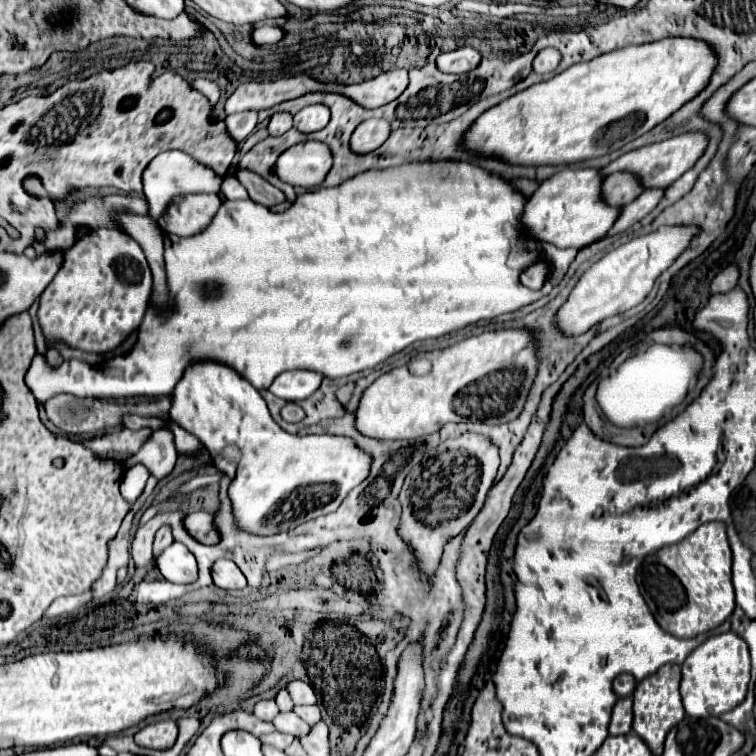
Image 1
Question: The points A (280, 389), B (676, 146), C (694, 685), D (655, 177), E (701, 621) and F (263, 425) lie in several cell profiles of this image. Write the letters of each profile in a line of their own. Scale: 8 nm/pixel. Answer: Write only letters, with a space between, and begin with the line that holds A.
A
B D
C
E
F

